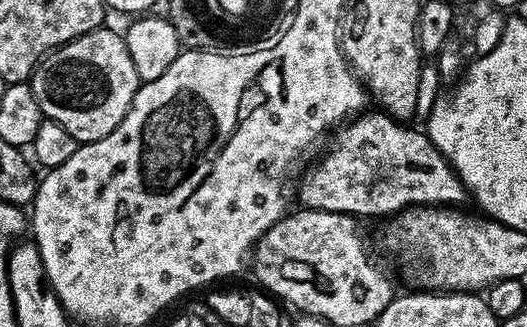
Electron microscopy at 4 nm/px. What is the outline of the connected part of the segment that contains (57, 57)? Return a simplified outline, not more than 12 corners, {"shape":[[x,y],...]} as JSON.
{"shape":[[124,34],[47,51],[30,79],[78,144],[110,136],[141,84]]}

